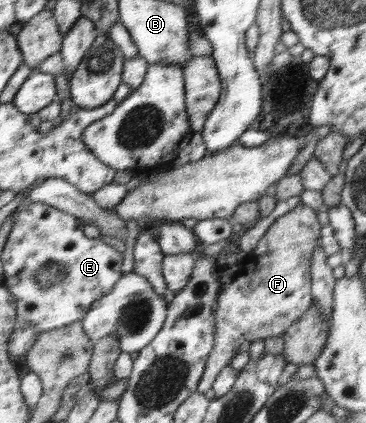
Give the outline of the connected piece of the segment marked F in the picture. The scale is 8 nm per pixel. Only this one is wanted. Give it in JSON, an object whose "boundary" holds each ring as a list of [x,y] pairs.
{"boundary":[[[302,202],[289,213],[278,217],[259,241],[257,251],[250,256],[254,261],[244,271],[237,271],[232,286],[226,286],[224,295],[218,295],[217,311],[214,315],[215,327],[215,347],[210,353],[209,360],[206,361],[205,373],[201,378],[197,391],[206,393],[213,388],[214,380],[224,371],[230,362],[230,356],[234,352],[238,353],[242,343],[252,344],[254,341],[266,340],[270,337],[282,336],[296,321],[306,314],[312,305],[312,295],[310,295],[310,259],[314,254],[314,246],[320,239],[320,225],[316,221],[314,209],[306,207]]]}

